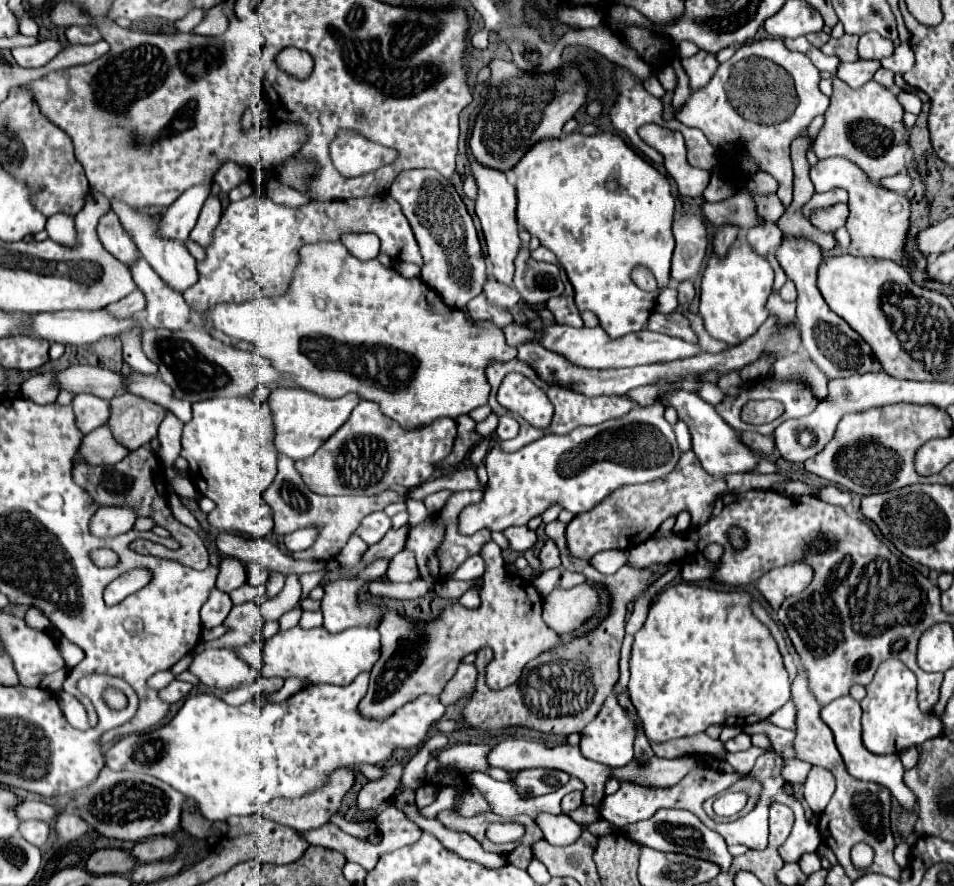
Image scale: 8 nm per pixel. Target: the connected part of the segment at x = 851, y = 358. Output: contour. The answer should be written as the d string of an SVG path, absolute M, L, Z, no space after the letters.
M785 238L781 248L775 252L781 268L785 270L787 278L795 282L797 288L797 320L803 338L803 348L811 356L811 360L829 376L829 378L847 378L853 374L867 374L879 372L881 366L875 360L869 344L847 324L843 322L823 300L817 288L817 268L821 264L821 248L805 238Z

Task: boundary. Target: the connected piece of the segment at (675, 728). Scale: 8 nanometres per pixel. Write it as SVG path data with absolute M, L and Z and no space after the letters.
M687 582L669 586L653 600L629 658L631 702L649 740L693 736L711 724L743 728L789 702L789 676L777 642L751 614L749 602L745 592L717 592Z

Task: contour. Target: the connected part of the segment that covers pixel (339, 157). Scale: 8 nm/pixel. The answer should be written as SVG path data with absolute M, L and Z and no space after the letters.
M339 130L329 146L331 162L343 176L359 176L391 164L397 156L387 146L375 144L355 130Z

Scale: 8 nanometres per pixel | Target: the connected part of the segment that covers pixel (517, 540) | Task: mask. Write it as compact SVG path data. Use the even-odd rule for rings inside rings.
M511 526L505 530L505 536L511 542L511 550L517 550L517 552L525 552L533 548L537 542L537 534L533 530L529 532L527 526Z

